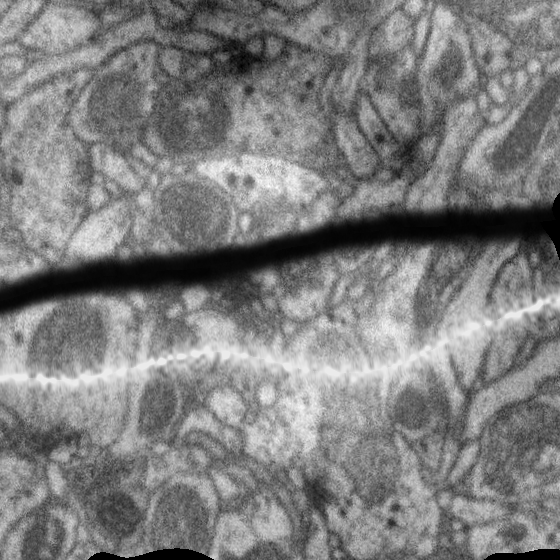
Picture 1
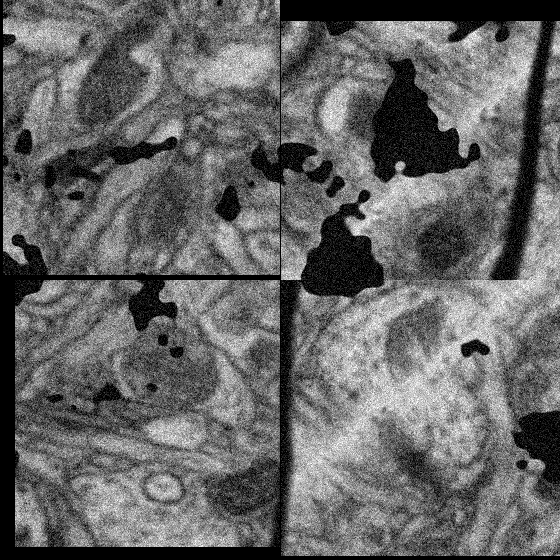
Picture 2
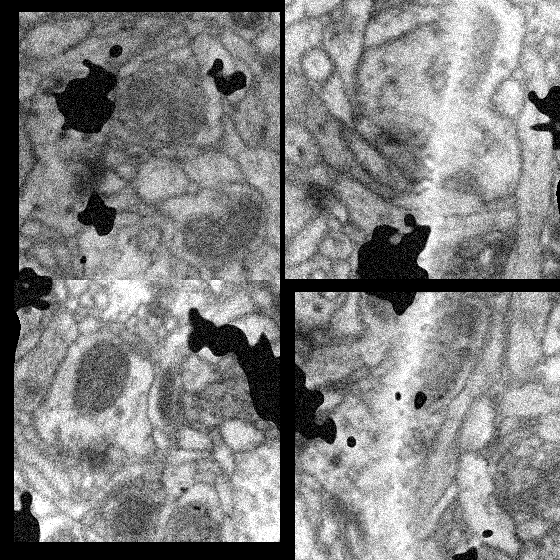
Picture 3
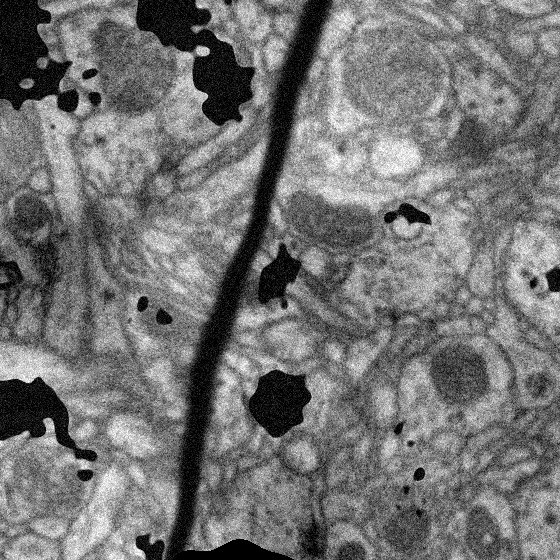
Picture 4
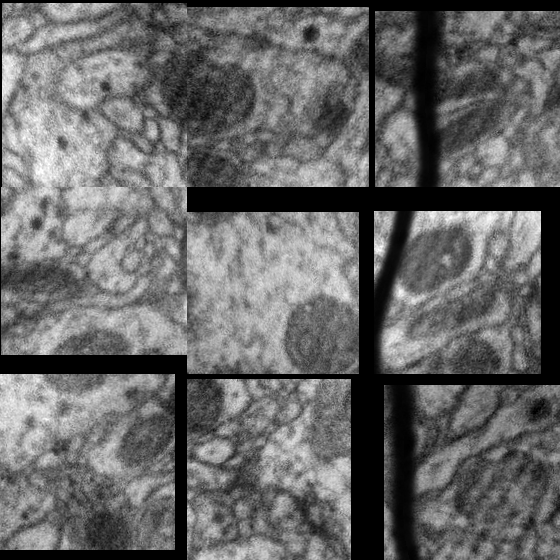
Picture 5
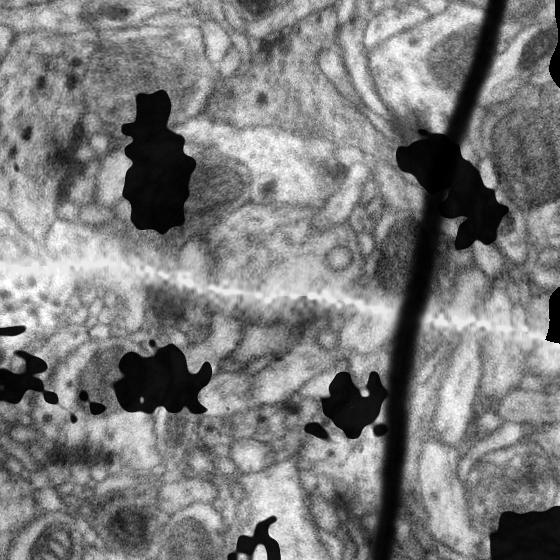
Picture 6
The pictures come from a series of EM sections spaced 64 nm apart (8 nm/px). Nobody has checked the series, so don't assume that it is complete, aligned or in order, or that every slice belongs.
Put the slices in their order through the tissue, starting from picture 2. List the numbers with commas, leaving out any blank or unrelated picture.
2, 4, 3, 6, 1, 5

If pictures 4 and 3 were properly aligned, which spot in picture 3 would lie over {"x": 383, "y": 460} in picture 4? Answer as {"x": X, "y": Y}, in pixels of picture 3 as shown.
{"x": 161, "y": 442}

